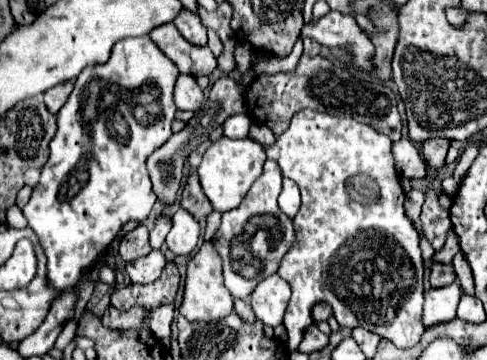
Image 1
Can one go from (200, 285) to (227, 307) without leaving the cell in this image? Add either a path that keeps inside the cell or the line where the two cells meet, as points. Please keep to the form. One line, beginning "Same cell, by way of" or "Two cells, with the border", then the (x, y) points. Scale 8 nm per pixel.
Same cell, by way of (225, 306)

